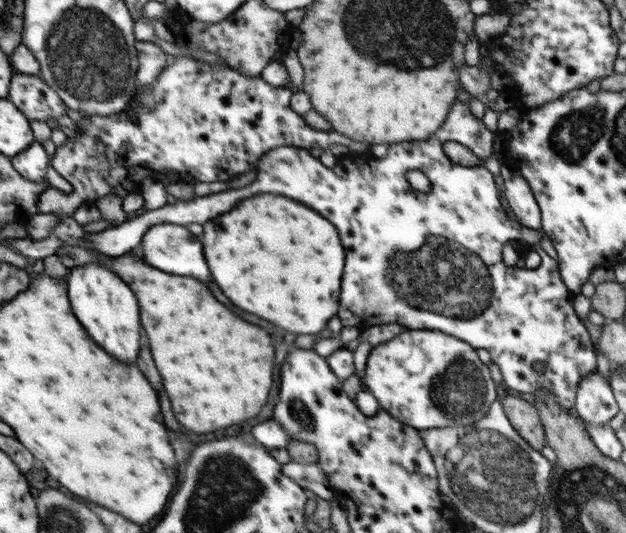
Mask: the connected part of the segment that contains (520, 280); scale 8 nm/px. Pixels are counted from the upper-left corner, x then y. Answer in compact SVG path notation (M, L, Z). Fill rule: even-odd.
M455 100L445 122L427 141L393 143L383 159L378 159L371 152L350 153L338 158L333 168L328 168L308 149L284 144L263 154L255 167L257 177L247 187L153 209L120 225L90 233L84 239L90 248L95 247L101 254L119 257L138 248L143 235L153 225L171 223L187 227L188 224L203 224L215 218L215 214L231 210L241 198L249 198L259 192L289 196L325 216L341 236L341 244L345 248L345 272L341 280L339 318L343 326L355 326L362 330L399 323L411 330L439 330L443 334L451 334L473 348L485 348L490 352L492 362L499 366L509 388L529 394L540 387L550 387L557 396L559 406L573 411L578 384L592 370L597 370L596 351L591 346L587 327L574 311L574 294L562 281L558 262L541 247L545 234L523 226L503 209L499 200L500 184L483 164L494 154L494 134L470 108L468 104ZM449 141L467 146L481 164L467 167L451 161L443 151L443 143ZM410 170L420 170L427 175L431 183L430 192L419 192L407 182L406 172ZM511 241L531 245L540 254L540 265L535 269L507 266L503 260L503 247ZM534 362L544 362L544 370L535 371Z

